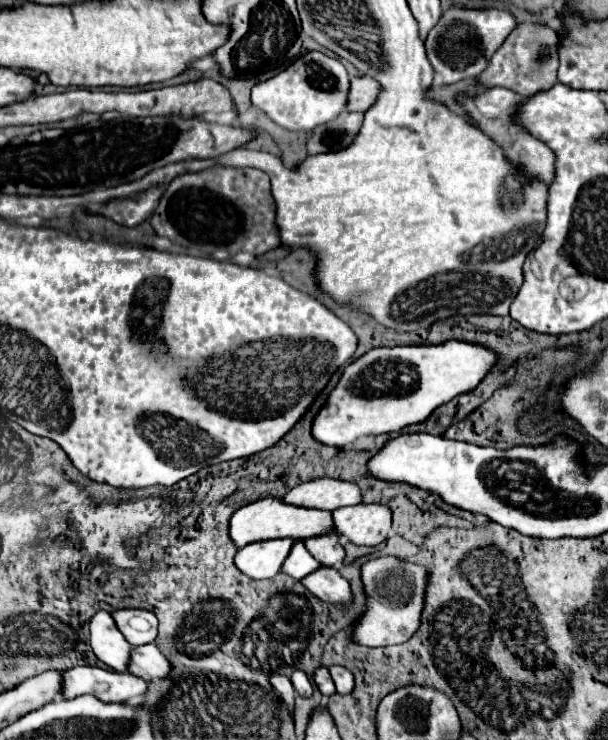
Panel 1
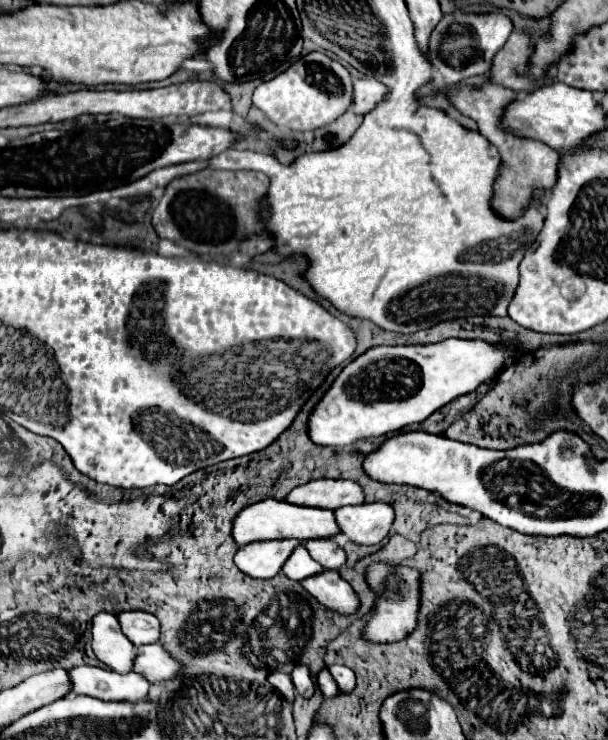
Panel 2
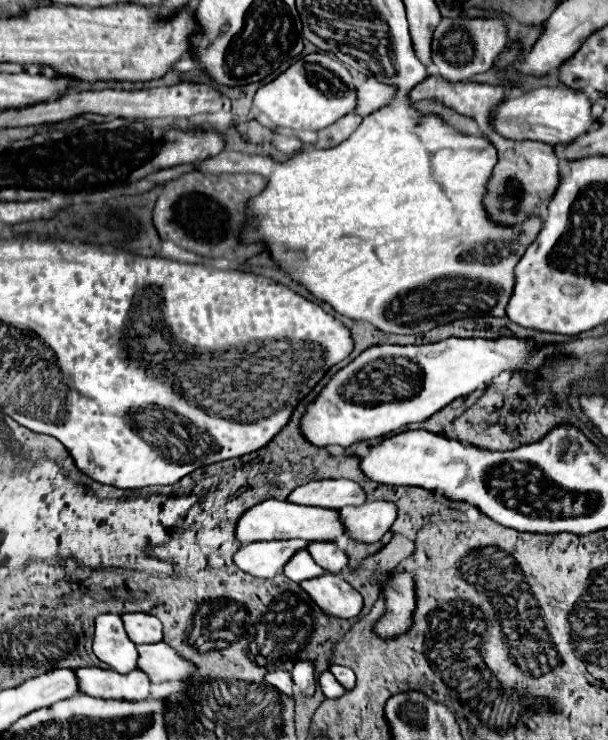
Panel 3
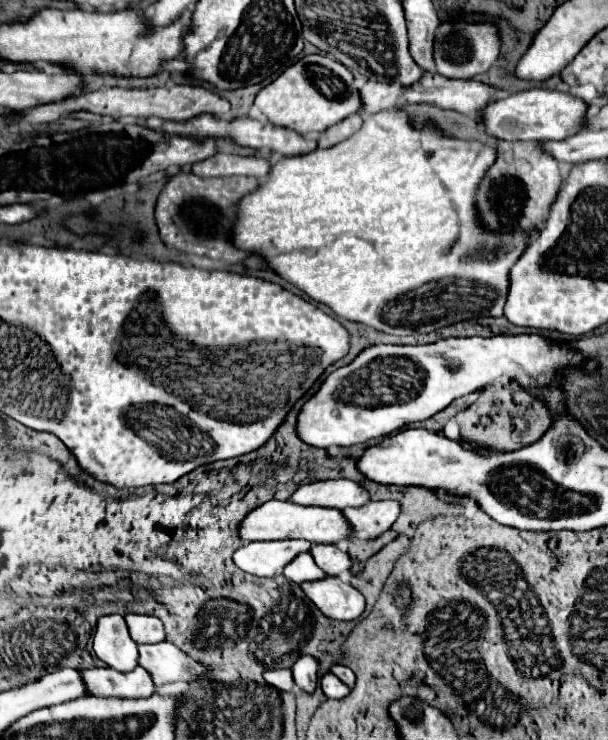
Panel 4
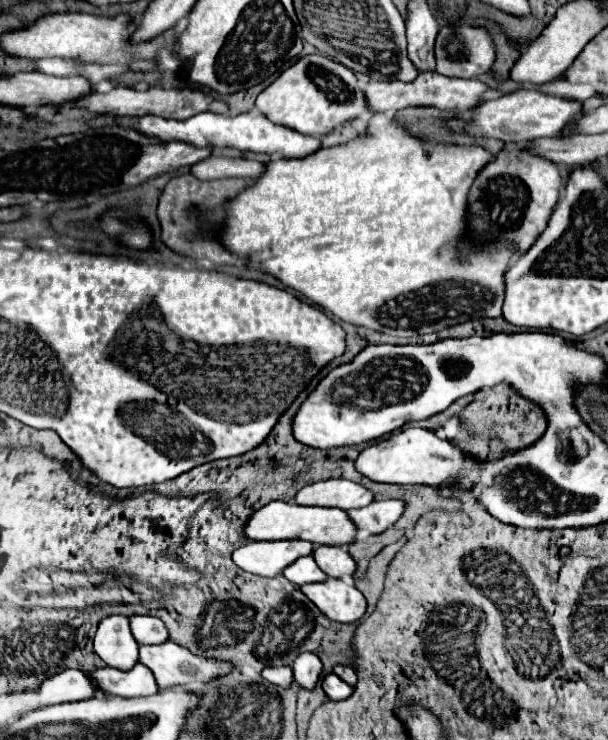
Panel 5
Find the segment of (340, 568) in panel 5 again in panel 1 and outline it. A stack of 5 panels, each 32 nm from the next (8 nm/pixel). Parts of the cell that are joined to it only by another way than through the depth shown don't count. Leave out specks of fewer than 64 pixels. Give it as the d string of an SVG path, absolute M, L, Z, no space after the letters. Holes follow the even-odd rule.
M326 532L322 536L312 536L304 540L308 552L324 566L340 566L344 560L344 548L338 542L336 532Z

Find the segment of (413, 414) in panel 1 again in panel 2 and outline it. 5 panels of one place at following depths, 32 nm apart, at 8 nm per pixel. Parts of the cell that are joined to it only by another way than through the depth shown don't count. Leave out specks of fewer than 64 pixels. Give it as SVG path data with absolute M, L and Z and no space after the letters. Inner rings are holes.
M450 338L440 344L428 344L428 346L376 346L376 348L370 348L368 352L364 352L362 356L352 360L340 372L340 376L336 378L332 388L326 392L322 402L314 408L310 422L308 422L308 434L310 434L312 442L316 442L316 444L344 448L360 438L384 436L388 432L402 430L408 424L422 422L432 412L436 412L436 408L442 408L444 404L452 402L456 396L474 392L484 380L492 378L504 366L514 362L516 356L512 356L512 352L514 352L514 348L508 348L508 344L492 346L486 342L458 340L458 338Z

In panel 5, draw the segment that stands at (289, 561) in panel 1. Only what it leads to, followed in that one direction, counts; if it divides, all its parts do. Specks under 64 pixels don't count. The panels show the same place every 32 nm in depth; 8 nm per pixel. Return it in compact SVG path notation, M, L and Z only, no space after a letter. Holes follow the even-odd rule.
M302 556L298 558L296 562L292 562L288 568L284 568L284 576L302 586L302 584L308 584L308 582L322 582L326 580L328 576L318 568L318 564L312 560L312 556Z

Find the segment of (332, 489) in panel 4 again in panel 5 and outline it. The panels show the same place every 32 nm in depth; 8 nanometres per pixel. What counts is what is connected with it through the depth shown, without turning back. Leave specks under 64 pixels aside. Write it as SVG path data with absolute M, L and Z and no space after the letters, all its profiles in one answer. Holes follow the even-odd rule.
M344 478L308 484L294 496L294 502L302 506L330 506L340 510L362 508L368 506L372 500L374 496L368 488Z

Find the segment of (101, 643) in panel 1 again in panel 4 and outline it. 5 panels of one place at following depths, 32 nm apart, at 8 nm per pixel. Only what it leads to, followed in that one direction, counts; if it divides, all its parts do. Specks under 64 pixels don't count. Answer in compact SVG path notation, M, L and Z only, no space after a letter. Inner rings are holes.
M120 614L98 618L94 634L94 654L118 672L130 672L138 666L136 642L128 636L128 628L124 628L124 618Z

